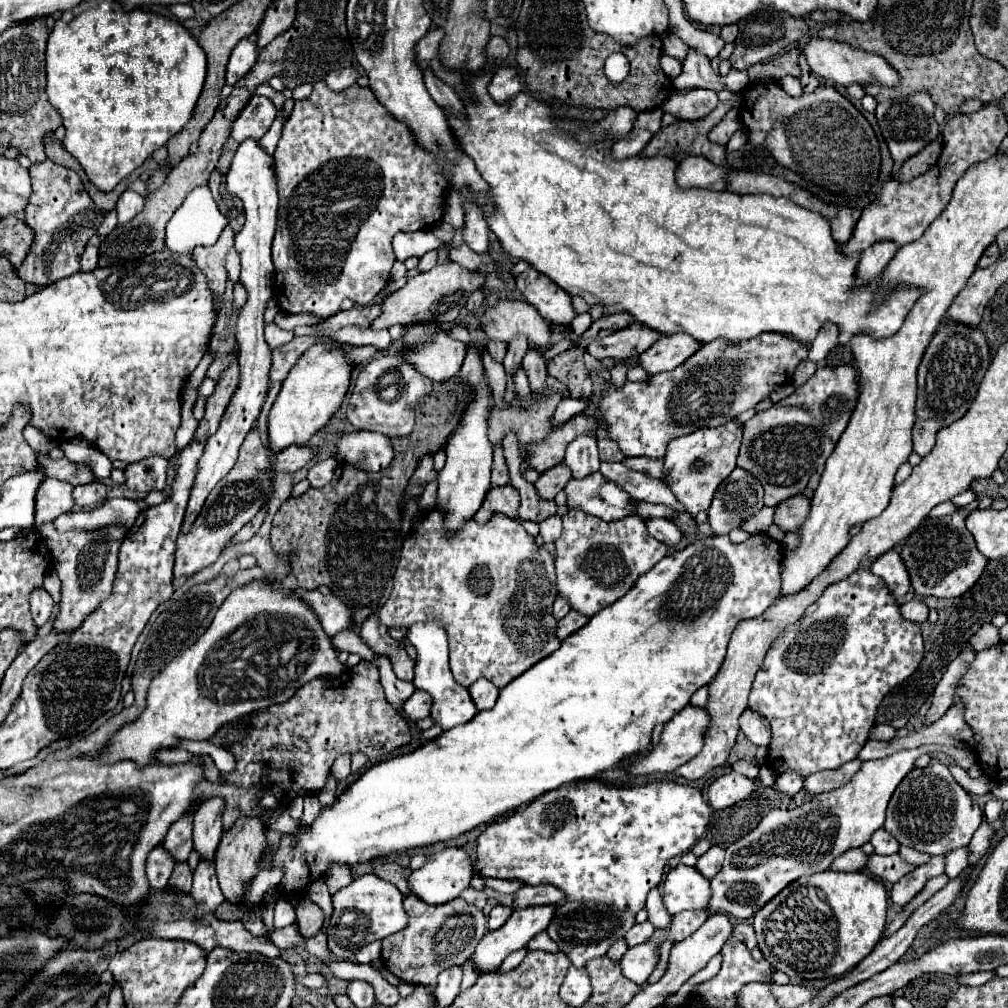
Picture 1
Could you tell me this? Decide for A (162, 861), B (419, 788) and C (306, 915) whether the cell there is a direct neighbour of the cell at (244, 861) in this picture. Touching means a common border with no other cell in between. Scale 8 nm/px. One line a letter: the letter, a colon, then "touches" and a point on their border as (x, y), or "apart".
A: apart
B: touches (261, 861)
C: apart

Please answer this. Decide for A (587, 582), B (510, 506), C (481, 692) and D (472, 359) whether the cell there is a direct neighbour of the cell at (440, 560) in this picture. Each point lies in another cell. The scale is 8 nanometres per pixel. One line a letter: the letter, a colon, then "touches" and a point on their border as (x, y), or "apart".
A: touches (556, 575)
B: touches (493, 516)
C: touches (487, 679)
D: touches (441, 525)

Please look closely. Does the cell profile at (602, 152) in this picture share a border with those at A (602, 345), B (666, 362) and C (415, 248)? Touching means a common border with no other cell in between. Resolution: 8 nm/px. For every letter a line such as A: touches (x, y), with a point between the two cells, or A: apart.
A: touches (648, 328)
B: touches (684, 334)
C: apart

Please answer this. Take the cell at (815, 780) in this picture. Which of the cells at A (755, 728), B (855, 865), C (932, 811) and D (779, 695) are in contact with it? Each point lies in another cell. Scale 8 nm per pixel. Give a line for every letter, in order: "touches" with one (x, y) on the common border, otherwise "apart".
A: apart
B: apart
C: apart
D: touches (831, 769)

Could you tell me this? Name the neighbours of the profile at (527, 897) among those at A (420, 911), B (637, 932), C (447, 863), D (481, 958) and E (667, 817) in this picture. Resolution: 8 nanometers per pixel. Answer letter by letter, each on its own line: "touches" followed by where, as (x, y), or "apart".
A: apart
B: apart
C: apart
D: touches (535, 905)
E: touches (551, 885)

